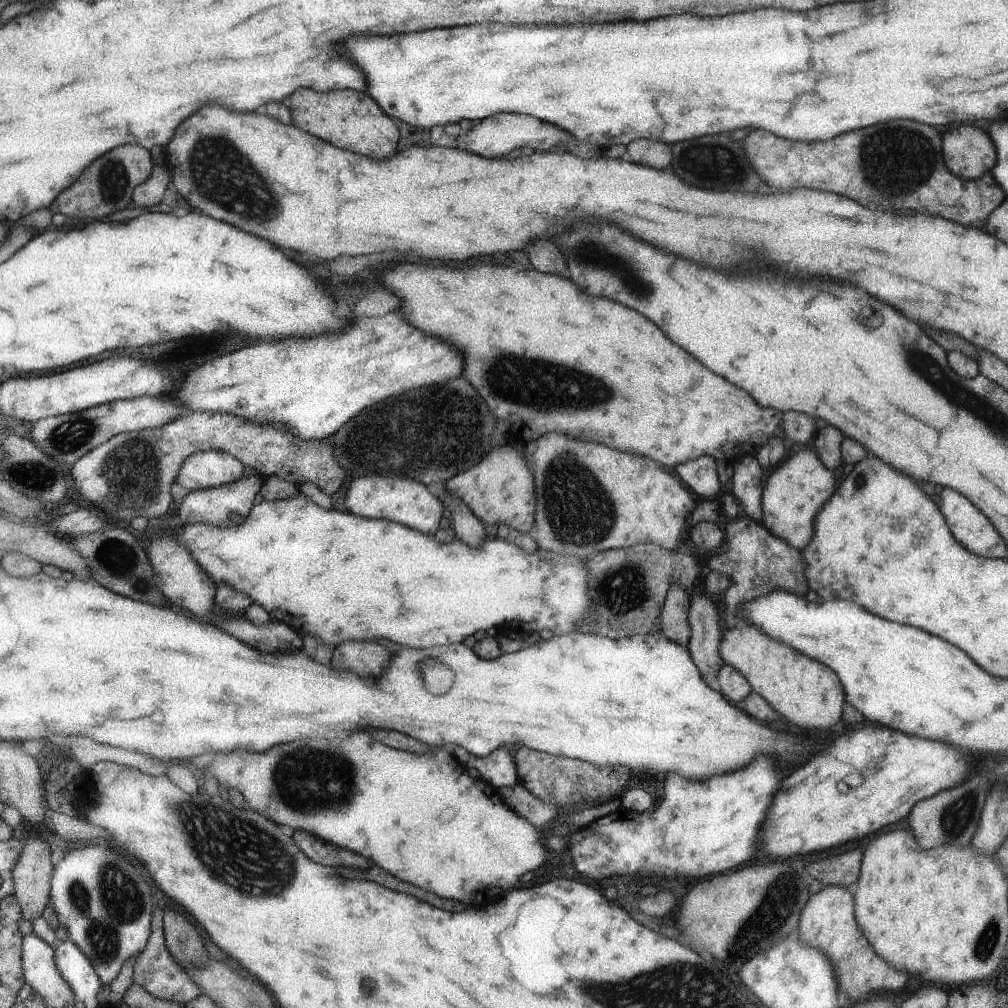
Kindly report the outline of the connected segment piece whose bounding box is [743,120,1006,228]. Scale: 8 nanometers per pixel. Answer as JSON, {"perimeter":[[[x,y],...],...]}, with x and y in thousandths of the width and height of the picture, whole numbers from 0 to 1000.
{"perimeter":[[[884,119],[807,143],[785,141],[757,129],[747,129],[739,135],[737,147],[747,165],[755,171],[755,179],[773,190],[789,187],[828,192],[838,190],[840,196],[862,206],[898,206],[975,226],[982,210],[995,200],[998,192],[982,171],[969,179],[947,175],[936,159],[934,142],[935,137],[926,125],[904,119]]]}

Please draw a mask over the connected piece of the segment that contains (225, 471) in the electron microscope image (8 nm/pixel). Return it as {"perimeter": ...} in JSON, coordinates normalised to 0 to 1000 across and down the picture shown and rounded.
{"perimeter":[[[214,446],[192,448],[185,455],[174,478],[186,486],[213,484],[239,475],[241,460],[233,453]]]}

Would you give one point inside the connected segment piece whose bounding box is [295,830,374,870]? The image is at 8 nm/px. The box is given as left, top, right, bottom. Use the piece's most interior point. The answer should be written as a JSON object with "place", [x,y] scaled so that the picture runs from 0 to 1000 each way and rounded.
{"place":[319,845]}

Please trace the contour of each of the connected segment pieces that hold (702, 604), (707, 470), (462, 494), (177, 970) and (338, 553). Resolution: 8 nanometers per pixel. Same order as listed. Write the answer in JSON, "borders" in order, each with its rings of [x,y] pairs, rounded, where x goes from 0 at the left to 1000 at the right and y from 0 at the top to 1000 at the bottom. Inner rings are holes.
{"borders":[[[[701,588],[685,589],[683,618],[686,623],[680,641],[685,647],[688,659],[695,667],[697,677],[710,684],[710,671],[718,658],[713,645],[716,626],[707,597]]],[[[695,452],[686,458],[678,458],[678,460],[670,462],[670,468],[682,480],[682,484],[686,484],[695,494],[703,496],[703,493],[707,493],[713,488],[715,480],[713,480],[707,453]]],[[[493,442],[475,456],[475,460],[469,460],[467,464],[455,468],[442,478],[443,490],[449,494],[455,494],[463,504],[485,525],[492,521],[499,520],[511,526],[511,528],[523,528],[529,522],[529,510],[531,510],[531,488],[529,488],[529,472],[523,464],[523,456],[519,448],[513,442]]],[[[154,899],[154,905],[149,912],[149,929],[145,939],[136,947],[133,955],[131,972],[142,980],[148,988],[168,992],[168,994],[184,995],[191,992],[200,985],[200,982],[188,970],[187,966],[170,950],[164,938],[162,918],[160,915],[161,903]]],[[[297,489],[293,490],[291,494],[283,494],[283,496],[257,496],[253,499],[253,504],[249,504],[244,514],[233,522],[213,522],[205,519],[180,520],[179,523],[174,523],[170,532],[182,540],[184,544],[188,545],[201,567],[204,567],[214,580],[225,579],[225,581],[233,583],[235,587],[246,589],[250,597],[265,603],[264,606],[268,608],[268,615],[281,617],[293,625],[297,625],[299,629],[311,629],[313,633],[318,633],[318,637],[322,637],[322,639],[336,639],[340,635],[366,635],[366,633],[386,635],[388,633],[390,639],[398,639],[398,641],[406,641],[406,643],[428,643],[428,641],[443,641],[443,639],[457,637],[461,631],[465,631],[473,625],[481,626],[483,623],[491,623],[495,628],[501,625],[507,625],[507,627],[519,625],[523,629],[545,625],[551,631],[557,631],[557,629],[570,627],[572,617],[578,617],[578,615],[590,617],[588,597],[582,591],[582,565],[580,565],[578,556],[568,554],[568,552],[541,548],[537,544],[523,550],[512,540],[491,534],[487,526],[485,529],[486,531],[475,540],[475,544],[467,544],[467,542],[459,540],[459,537],[453,533],[447,536],[445,540],[438,540],[424,529],[414,528],[410,524],[404,524],[404,522],[387,516],[356,514],[348,508],[316,504],[305,492]]]]}

